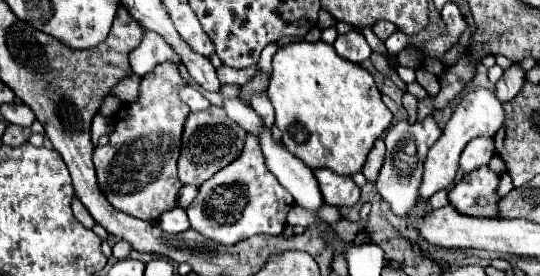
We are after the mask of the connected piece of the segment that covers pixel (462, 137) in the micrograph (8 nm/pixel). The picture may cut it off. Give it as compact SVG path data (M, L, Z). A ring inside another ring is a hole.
M477 86L467 96L463 96L461 102L459 102L459 106L455 108L453 116L449 118L449 122L447 122L441 138L435 142L435 146L431 146L431 150L427 154L419 196L423 200L429 200L435 192L451 188L453 182L455 182L455 176L457 176L459 156L461 156L463 148L467 146L467 142L473 140L473 138L479 138L479 136L493 138L503 128L503 124L505 124L505 108L503 108L503 102L497 98L495 90Z

